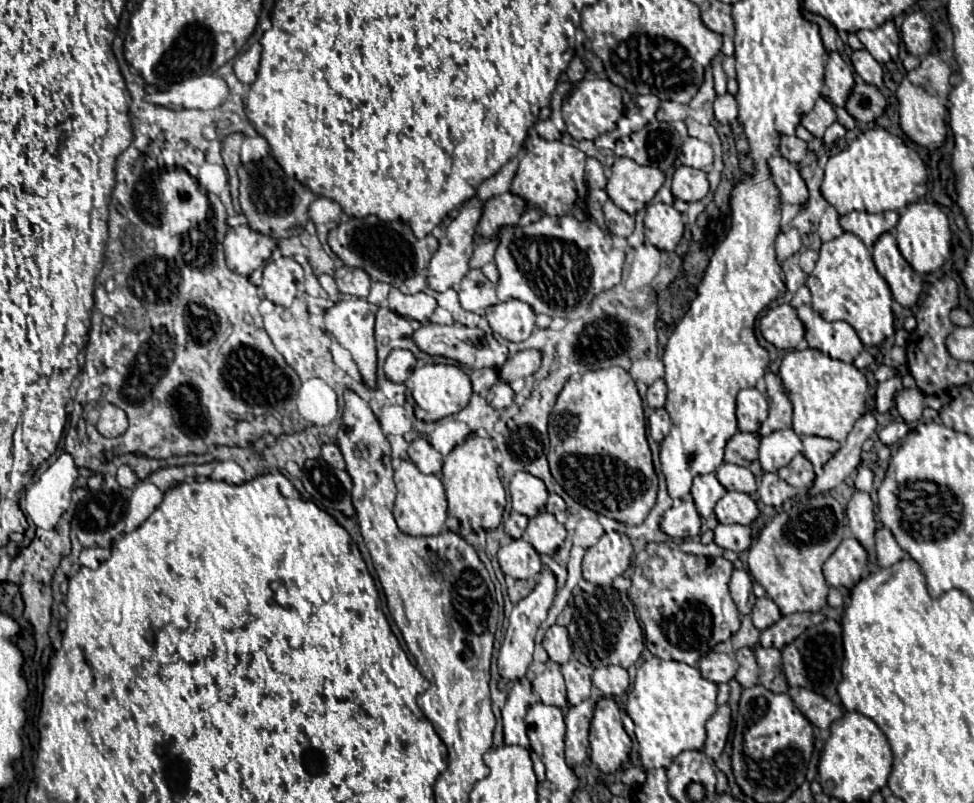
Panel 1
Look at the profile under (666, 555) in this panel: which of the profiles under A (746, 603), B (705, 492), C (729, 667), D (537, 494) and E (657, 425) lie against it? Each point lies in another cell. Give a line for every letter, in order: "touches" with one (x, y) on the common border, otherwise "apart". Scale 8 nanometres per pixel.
A: touches (730, 594)
B: apart
C: touches (710, 649)
D: apart
E: apart

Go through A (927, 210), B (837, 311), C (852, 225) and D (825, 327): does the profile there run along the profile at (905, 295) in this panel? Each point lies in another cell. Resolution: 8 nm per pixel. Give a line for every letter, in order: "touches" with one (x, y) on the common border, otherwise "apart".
A: touches (905, 259)
B: touches (882, 276)
C: touches (878, 238)
D: apart

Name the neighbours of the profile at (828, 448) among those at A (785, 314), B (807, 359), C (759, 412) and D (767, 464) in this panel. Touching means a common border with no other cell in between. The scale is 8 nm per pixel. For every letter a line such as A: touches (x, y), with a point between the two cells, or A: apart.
A: apart
B: touches (823, 436)
C: apart
D: touches (801, 444)

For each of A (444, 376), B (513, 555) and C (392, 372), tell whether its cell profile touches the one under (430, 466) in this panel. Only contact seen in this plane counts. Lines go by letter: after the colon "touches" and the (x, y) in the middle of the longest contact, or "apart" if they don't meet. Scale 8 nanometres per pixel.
A: apart
B: apart
C: apart

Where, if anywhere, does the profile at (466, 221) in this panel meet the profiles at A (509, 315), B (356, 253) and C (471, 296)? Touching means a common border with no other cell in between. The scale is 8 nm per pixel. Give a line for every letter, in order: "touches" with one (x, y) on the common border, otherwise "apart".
A: apart
B: touches (431, 257)
C: touches (464, 276)

